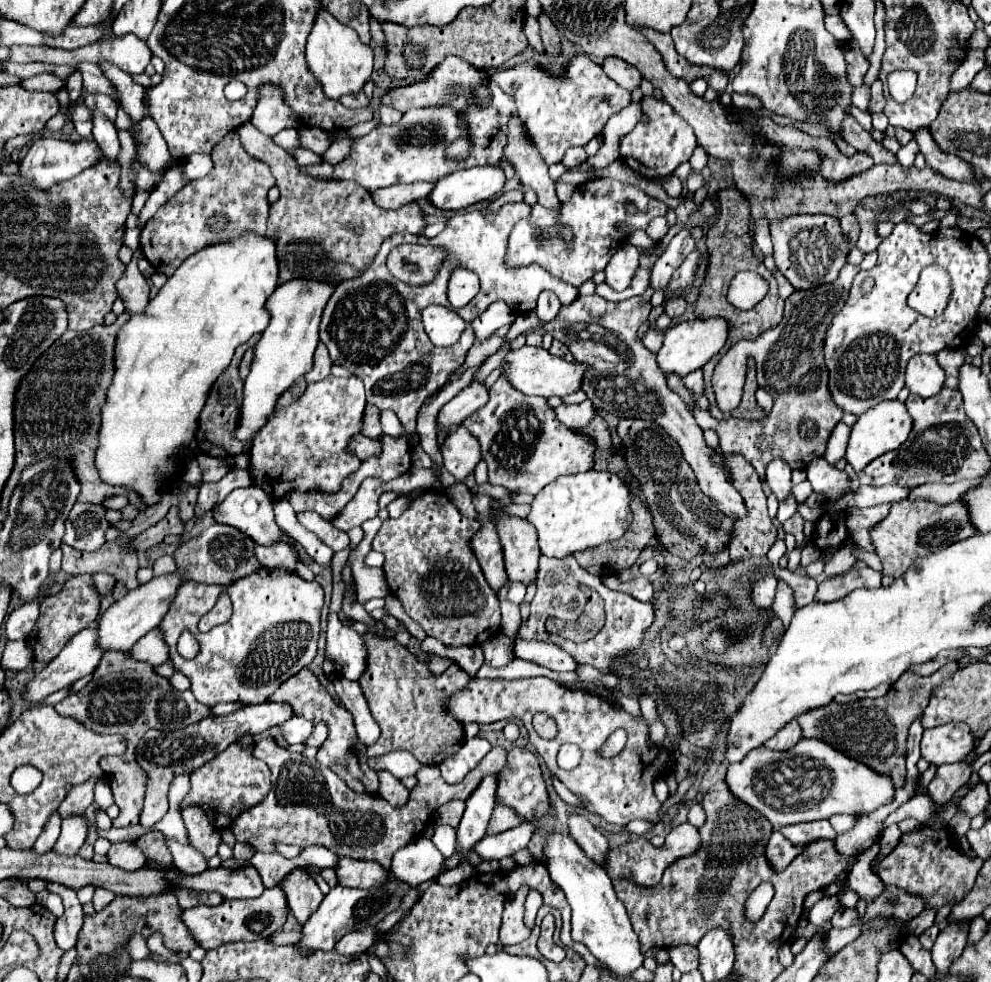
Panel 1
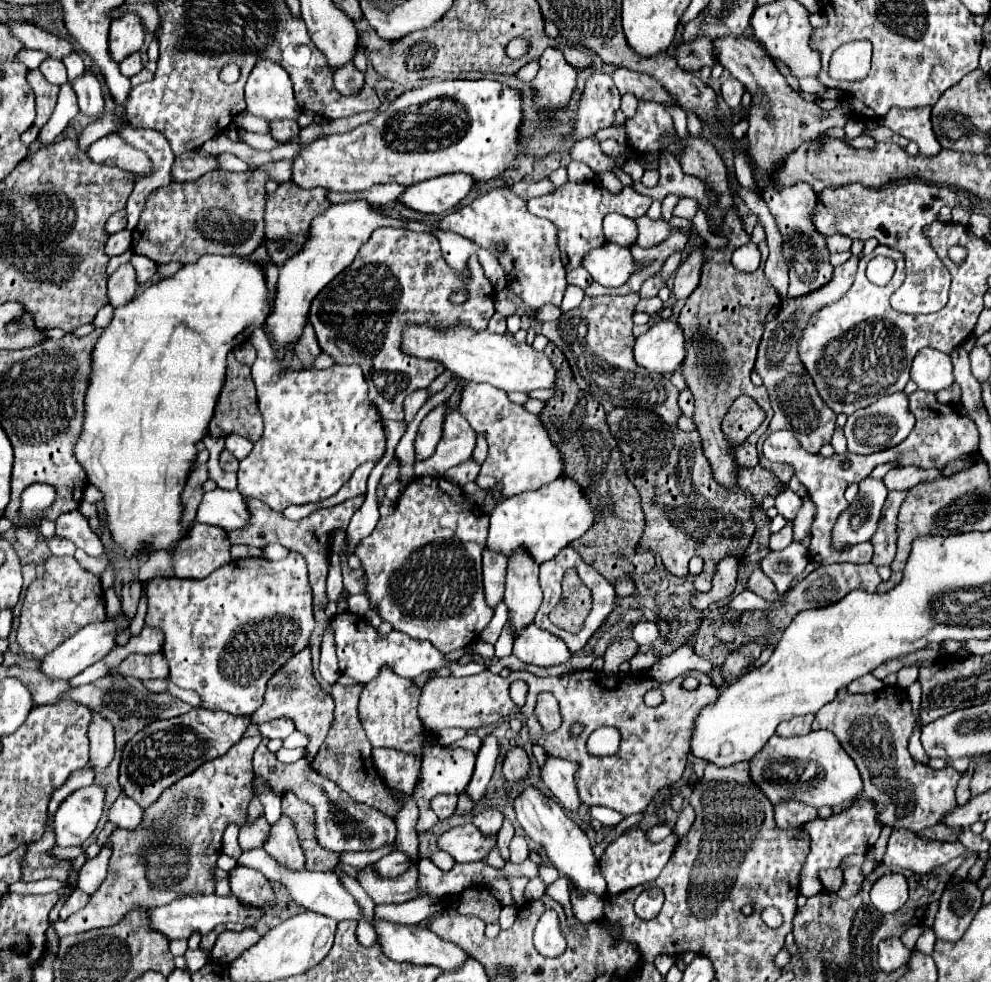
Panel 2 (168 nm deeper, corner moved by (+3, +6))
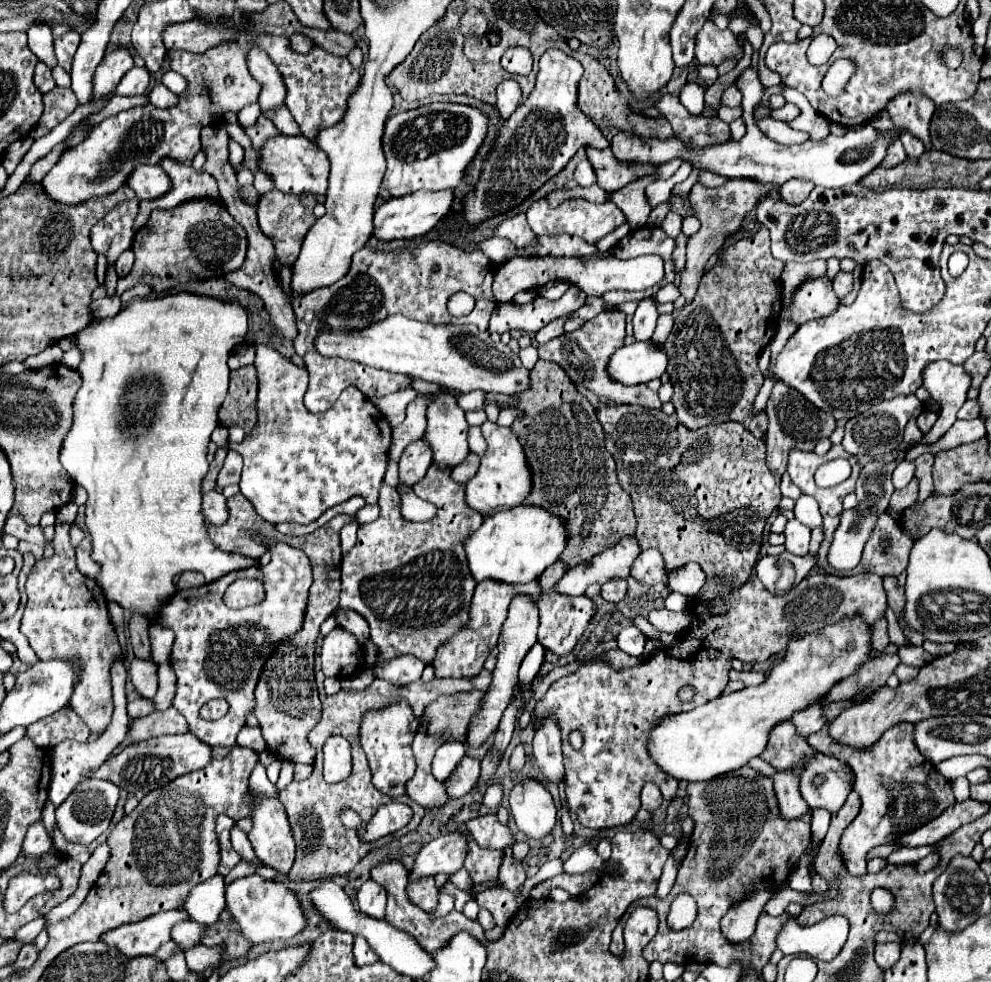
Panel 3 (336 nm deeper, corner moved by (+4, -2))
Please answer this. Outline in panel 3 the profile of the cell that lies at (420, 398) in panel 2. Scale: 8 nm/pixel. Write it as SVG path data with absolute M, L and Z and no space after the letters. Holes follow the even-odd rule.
M403 389L401 393L395 393L393 397L383 397L383 399L373 399L377 409L387 417L389 425L395 427L405 419L405 409L407 405L417 397L415 389Z

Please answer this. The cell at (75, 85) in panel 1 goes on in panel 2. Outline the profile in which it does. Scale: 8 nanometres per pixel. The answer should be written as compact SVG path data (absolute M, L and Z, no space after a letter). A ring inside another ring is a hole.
M64 83L60 87L60 95L58 95L58 105L50 117L50 121L40 129L40 135L38 135L38 143L40 145L46 145L46 143L52 143L64 129L66 125L76 117L76 113L80 111L78 109L78 101L76 101L76 93L74 89L70 89L72 85L70 83Z

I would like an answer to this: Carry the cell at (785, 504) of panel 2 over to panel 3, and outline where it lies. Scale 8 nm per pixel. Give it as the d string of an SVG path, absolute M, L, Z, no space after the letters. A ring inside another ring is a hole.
M789 519L785 525L785 547L789 553L793 555L807 555L809 549L809 527L805 527L803 523L799 523L797 519Z

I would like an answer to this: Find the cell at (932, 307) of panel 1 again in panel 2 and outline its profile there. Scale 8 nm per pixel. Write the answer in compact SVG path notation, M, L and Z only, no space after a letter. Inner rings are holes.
M904 179L884 187L864 187L860 183L828 187L816 195L816 209L812 215L816 231L826 239L834 233L860 241L874 237L880 245L900 249L906 261L906 279L890 297L892 309L900 313L936 313L948 303L950 273L940 259L934 259L934 249L928 237L924 237L924 227L936 221L938 211L944 205L962 207L968 213L974 209L966 195L956 193L946 185L924 183L920 179Z

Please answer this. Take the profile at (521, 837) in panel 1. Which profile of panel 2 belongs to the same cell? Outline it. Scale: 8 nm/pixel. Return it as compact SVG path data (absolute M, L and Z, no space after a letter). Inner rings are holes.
M462 823L438 837L438 849L446 851L458 863L484 861L490 849L496 845L496 837L482 835L472 823Z

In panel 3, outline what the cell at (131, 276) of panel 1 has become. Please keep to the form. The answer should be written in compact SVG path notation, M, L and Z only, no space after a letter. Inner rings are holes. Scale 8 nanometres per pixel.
M123 251L115 263L115 269L117 269L117 275L119 277L125 277L131 273L131 267L133 267L133 253L131 251Z

